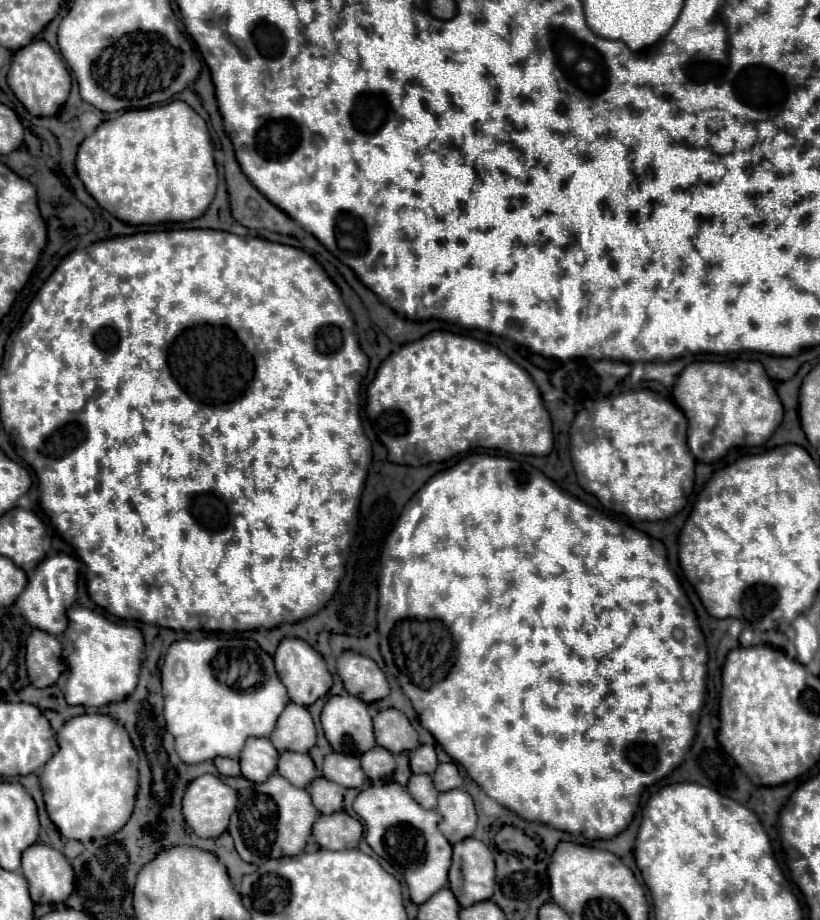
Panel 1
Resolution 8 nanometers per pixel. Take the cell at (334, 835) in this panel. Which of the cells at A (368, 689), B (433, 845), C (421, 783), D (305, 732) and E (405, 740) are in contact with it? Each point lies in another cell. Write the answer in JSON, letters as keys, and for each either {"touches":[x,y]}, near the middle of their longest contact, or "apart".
{"A":"apart","B":{"touches":[360,821]},"C":"apart","D":"apart","E":"apart"}

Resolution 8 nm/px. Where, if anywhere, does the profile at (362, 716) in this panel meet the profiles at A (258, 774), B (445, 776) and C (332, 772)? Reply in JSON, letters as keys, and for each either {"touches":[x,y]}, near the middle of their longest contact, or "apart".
{"A":"apart","B":"apart","C":{"touches":[346,754]}}

